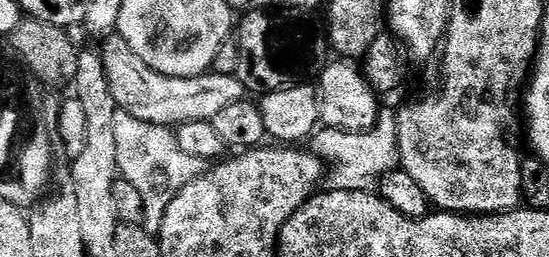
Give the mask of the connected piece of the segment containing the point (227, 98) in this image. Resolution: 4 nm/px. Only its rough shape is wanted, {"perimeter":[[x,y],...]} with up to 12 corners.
{"perimeter":[[119,32],[102,57],[117,107],[175,128],[243,102],[232,72],[159,74]]}

